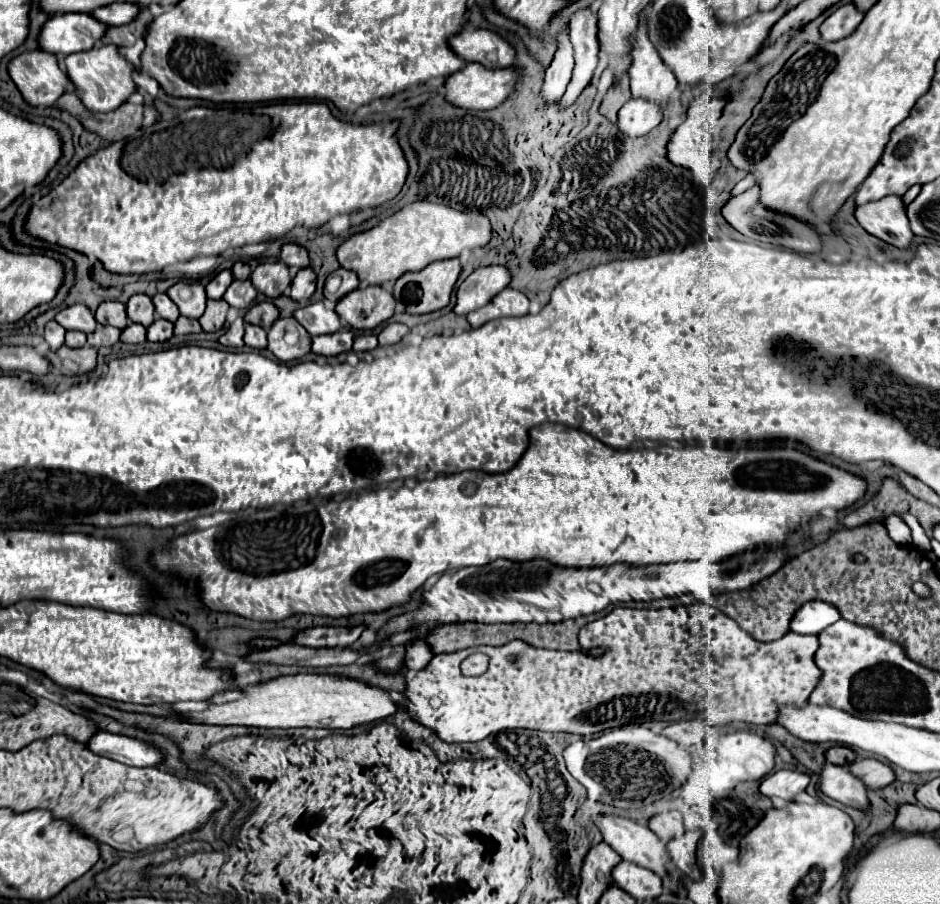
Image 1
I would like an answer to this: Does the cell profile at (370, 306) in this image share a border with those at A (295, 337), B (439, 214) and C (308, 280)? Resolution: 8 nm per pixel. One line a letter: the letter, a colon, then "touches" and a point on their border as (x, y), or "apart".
A: apart
B: touches (372, 285)
C: apart

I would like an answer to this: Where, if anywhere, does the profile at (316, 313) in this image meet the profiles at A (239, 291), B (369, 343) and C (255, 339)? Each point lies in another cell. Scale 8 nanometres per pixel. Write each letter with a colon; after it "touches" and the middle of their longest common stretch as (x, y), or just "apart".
A: apart
B: apart
C: apart

